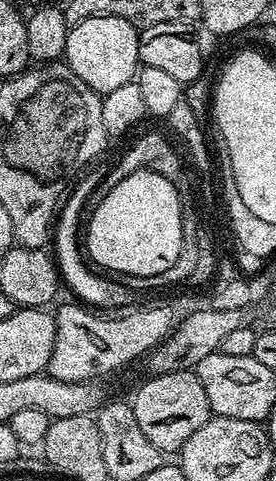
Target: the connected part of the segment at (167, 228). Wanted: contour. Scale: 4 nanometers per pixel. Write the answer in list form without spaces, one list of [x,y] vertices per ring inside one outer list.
[[[137,170],[115,184],[87,218],[83,245],[90,258],[103,268],[123,272],[127,279],[163,273],[179,259],[183,240],[182,204],[175,188],[163,176]]]

